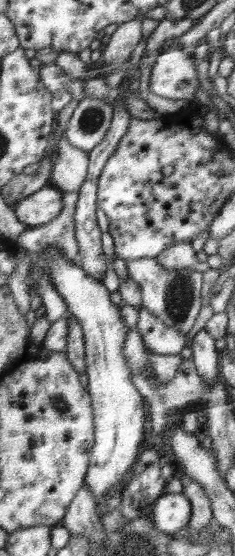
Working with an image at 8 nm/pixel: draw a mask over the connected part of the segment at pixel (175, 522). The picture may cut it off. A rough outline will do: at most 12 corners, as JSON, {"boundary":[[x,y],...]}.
{"boundary":[[165,493],[149,511],[162,534],[180,535],[192,521],[184,493]]}

